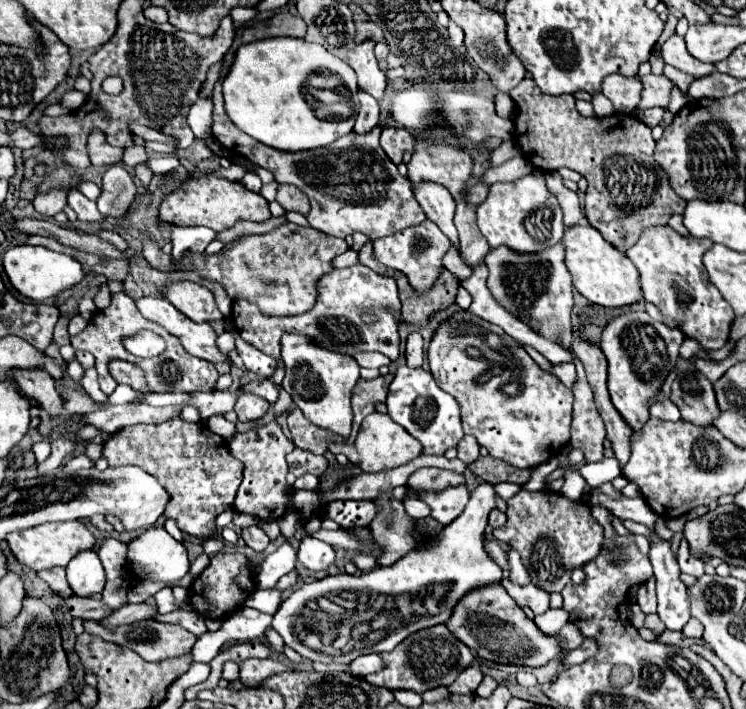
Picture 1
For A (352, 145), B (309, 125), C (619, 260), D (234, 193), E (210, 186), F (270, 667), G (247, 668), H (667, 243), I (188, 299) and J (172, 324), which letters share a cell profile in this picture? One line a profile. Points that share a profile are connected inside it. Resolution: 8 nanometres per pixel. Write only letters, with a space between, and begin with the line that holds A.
A
B
C
D E
F G
H
I
J

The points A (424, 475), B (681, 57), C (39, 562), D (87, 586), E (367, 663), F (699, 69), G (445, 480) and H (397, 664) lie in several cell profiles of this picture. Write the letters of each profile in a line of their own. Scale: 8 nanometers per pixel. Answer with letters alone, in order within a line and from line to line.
A G
B F
C
D
E
H

